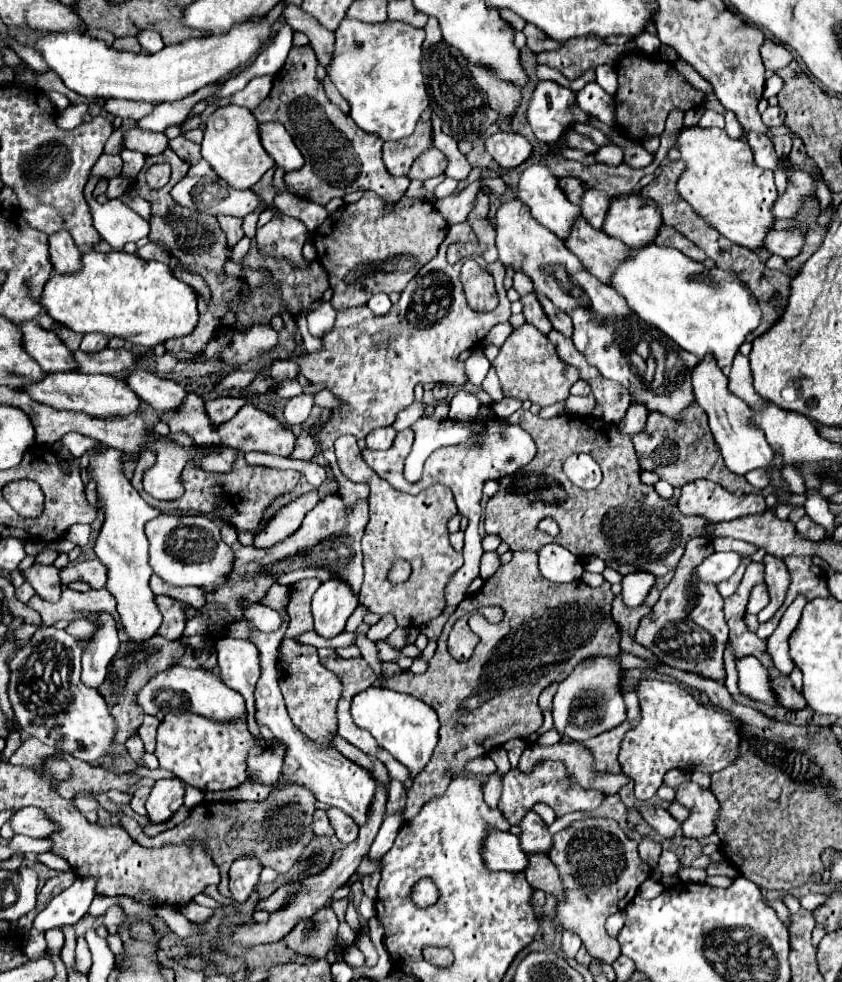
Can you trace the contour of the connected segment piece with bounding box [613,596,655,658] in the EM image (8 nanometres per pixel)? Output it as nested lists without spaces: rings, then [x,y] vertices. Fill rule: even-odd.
[[[615,596],[613,614],[615,614],[615,622],[621,626],[621,650],[623,652],[629,652],[629,654],[639,656],[639,658],[655,658],[651,654],[651,650],[647,650],[635,642],[637,626],[649,610],[651,610],[651,606],[647,606],[647,604],[641,604],[637,608],[627,608],[621,600],[621,596]]]

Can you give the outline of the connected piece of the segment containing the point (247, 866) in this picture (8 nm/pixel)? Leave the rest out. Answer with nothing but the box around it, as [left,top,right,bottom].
[229,856,261,902]

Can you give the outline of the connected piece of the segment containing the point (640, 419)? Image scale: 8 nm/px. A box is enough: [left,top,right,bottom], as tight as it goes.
[619,402,649,434]

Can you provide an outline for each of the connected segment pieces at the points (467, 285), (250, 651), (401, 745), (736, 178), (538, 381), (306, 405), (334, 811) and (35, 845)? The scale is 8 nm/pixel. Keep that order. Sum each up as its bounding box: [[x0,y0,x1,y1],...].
[[460,261,497,312],[217,638,259,718],[351,686,439,776],[677,128,777,250],[493,324,579,408],[285,392,315,426],[327,808,359,844],[9,834,53,854]]

